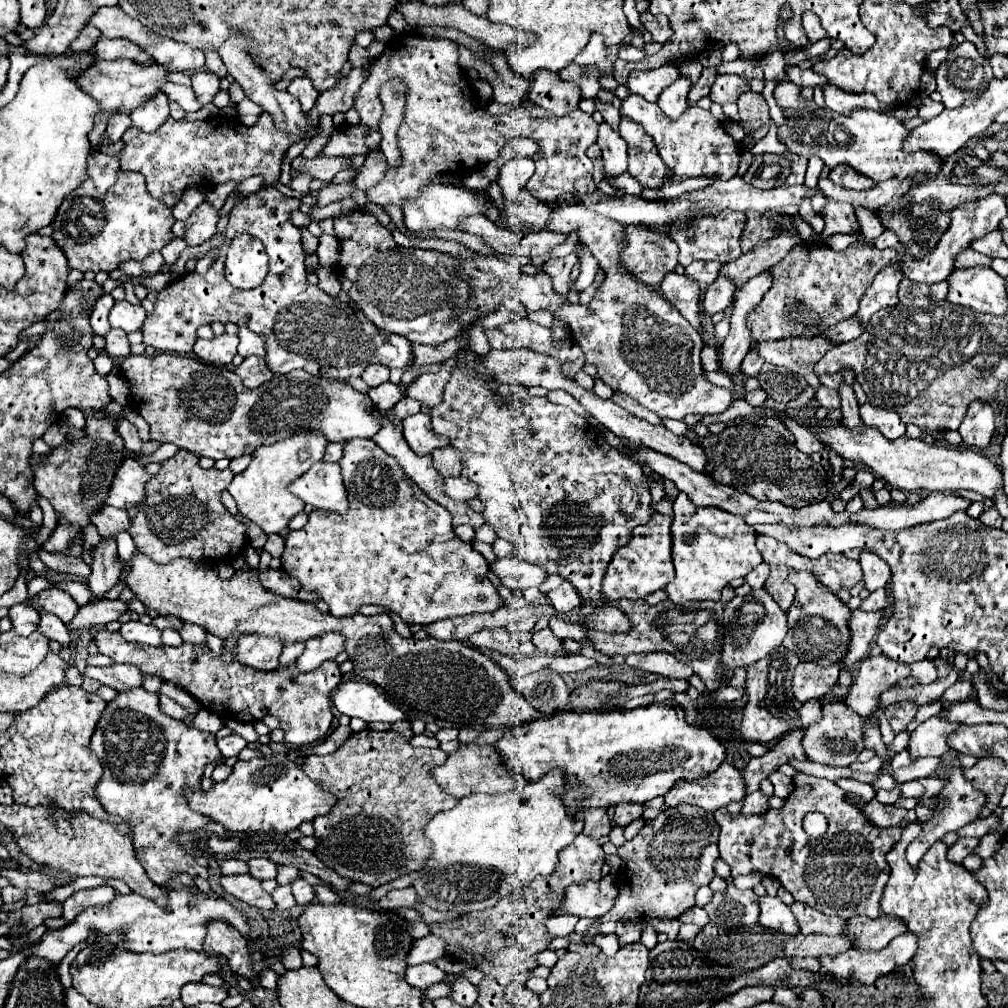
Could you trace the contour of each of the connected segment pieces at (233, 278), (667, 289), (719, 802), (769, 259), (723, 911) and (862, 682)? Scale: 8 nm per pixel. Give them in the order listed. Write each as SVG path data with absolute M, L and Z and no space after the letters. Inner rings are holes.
M237 236L227 252L225 278L239 290L259 286L267 274L269 256L259 240L253 236Z
M669 272L659 284L661 294L691 322L693 328L701 332L699 322L699 284L687 276Z
M723 762L715 772L695 782L679 782L665 796L665 806L679 804L697 804L707 812L715 812L719 808L729 806L731 802L741 802L745 798L745 782L743 772Z
M779 234L775 240L771 240L771 244L757 246L753 252L743 254L733 262L723 264L719 270L719 276L733 280L735 290L739 290L749 278L757 276L759 272L767 270L771 264L779 262L791 250L791 244L795 244L795 240L801 242L799 236Z
M727 884L725 892L713 894L705 912L715 926L753 926L759 918L759 896L753 890L737 890L733 884Z
M867 656L861 666L859 674L853 680L845 704L861 716L871 716L879 704L881 692L895 686L901 678L909 676L909 664L899 664L887 656Z

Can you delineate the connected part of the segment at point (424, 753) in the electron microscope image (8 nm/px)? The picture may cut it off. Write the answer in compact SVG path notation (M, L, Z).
M361 730L353 732L349 740L327 756L309 756L303 764L307 776L323 784L333 792L339 802L335 808L313 820L317 848L315 854L343 878L363 884L387 884L403 874L413 870L423 870L427 860L433 854L433 842L425 836L425 824L443 810L451 810L457 804L457 798L447 794L433 778L433 768L441 766L447 760L447 754L441 748L415 748L407 738L389 730L373 732Z

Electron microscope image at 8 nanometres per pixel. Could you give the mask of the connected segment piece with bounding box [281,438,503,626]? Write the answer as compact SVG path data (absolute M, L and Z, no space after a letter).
M353 438L345 444L339 464L349 496L349 512L345 516L337 516L333 512L325 514L313 510L309 514L309 522L301 530L289 532L281 554L281 568L291 578L299 580L303 590L319 594L333 616L353 616L365 604L379 604L395 612L405 624L427 626L437 620L473 612L493 612L503 606L503 600L487 578L489 564L485 558L473 550L469 542L455 536L449 512L409 480L391 456L371 440Z

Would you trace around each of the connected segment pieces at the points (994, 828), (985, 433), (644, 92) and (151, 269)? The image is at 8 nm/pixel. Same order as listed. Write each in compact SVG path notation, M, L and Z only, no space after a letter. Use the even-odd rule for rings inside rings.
M991 814L987 818L979 818L973 824L967 824L967 828L961 828L959 830L959 836L975 836L975 838L981 838L981 836L985 836L989 832L999 832L999 830L1001 830L1001 820L995 814Z
M973 400L963 416L963 422L959 426L959 434L967 446L983 448L989 444L995 422L993 422L993 406L987 400Z
M665 64L657 70L647 70L647 72L633 70L629 74L627 88L631 94L639 94L649 102L657 102L659 92L667 88L667 84L673 84L677 78L679 78L679 70L671 64Z
M155 252L155 254L151 254L151 256L147 256L147 258L143 260L143 268L145 268L147 274L157 274L159 268L161 268L161 264L163 264L161 252Z

